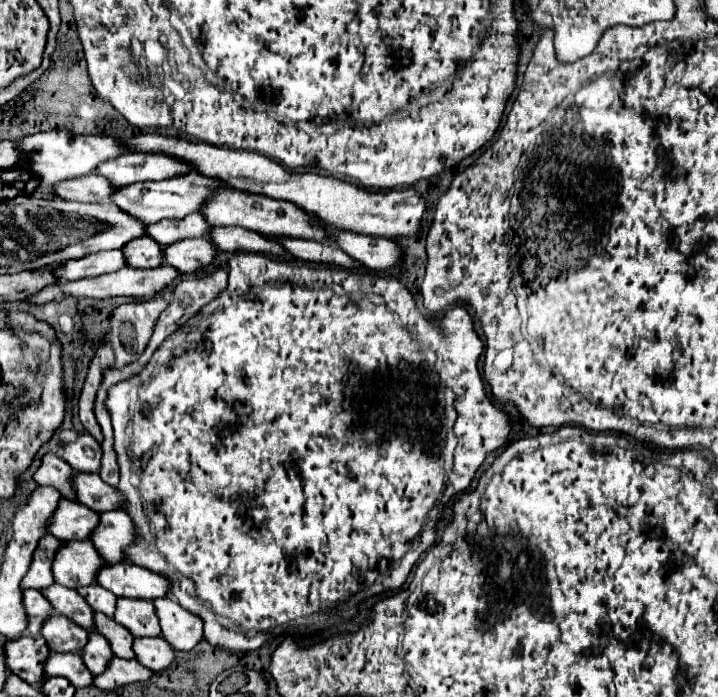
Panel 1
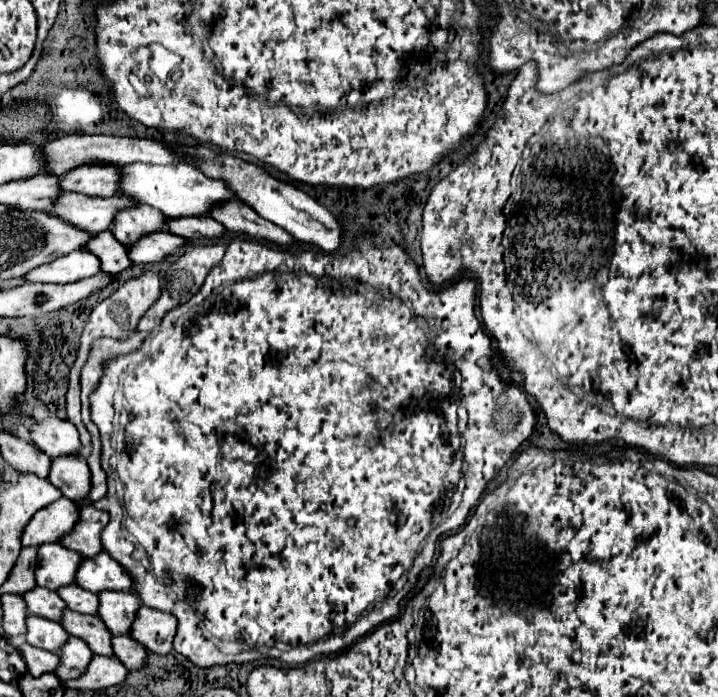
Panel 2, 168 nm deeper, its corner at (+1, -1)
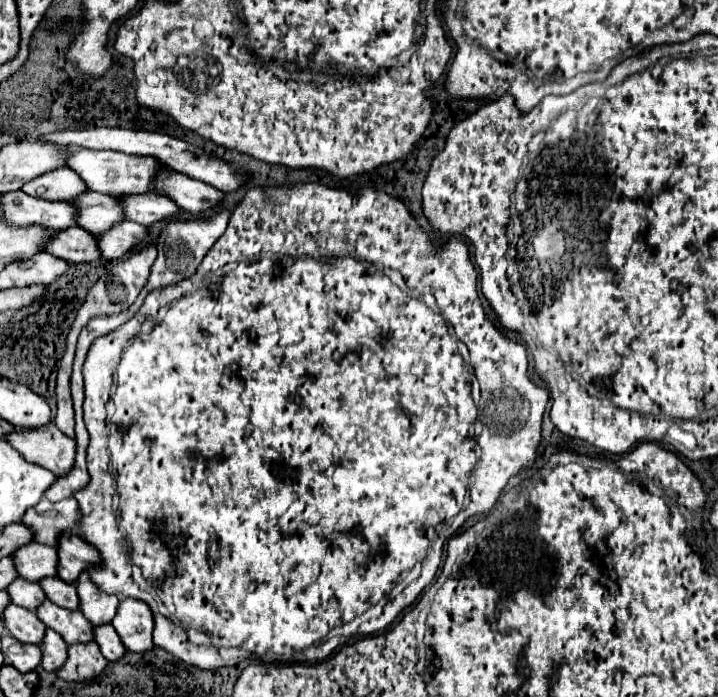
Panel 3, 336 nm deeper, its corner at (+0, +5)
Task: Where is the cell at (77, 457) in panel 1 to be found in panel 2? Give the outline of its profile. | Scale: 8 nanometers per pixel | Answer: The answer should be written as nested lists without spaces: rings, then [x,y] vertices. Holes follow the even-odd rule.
[[[47,412],[45,418],[29,424],[27,430],[33,444],[51,458],[81,452],[77,428],[67,420],[59,420],[53,412]]]

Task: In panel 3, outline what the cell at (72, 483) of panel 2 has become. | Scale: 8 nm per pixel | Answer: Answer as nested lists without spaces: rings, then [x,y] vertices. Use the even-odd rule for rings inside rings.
[[[46,426],[44,430],[18,430],[12,438],[6,438],[28,462],[48,468],[58,478],[66,476],[76,462],[76,442],[56,430],[56,426]]]

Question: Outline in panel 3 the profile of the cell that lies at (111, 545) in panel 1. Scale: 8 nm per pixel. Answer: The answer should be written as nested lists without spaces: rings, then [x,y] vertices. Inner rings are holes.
[[[42,498],[42,502],[24,514],[22,522],[36,526],[36,542],[56,546],[60,542],[60,534],[64,530],[70,530],[70,524],[80,526],[82,512],[76,498],[66,498],[60,502],[48,502]]]

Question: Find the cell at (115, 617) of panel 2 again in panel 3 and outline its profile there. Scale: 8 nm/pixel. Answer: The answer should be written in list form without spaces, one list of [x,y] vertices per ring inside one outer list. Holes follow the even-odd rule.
[[[80,574],[80,582],[76,582],[78,594],[80,594],[80,610],[82,614],[96,626],[102,624],[110,624],[120,598],[116,594],[106,594],[104,590],[100,590],[90,578],[88,574]]]

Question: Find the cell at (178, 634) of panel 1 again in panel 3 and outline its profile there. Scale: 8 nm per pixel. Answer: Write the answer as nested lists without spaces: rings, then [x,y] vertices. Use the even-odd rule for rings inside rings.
[[[124,598],[112,620],[112,626],[128,650],[144,652],[154,648],[154,614],[146,602]]]

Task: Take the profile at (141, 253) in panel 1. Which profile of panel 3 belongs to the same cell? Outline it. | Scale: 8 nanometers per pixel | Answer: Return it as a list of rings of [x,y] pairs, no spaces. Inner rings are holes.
[[[84,228],[60,230],[46,246],[46,252],[68,262],[96,262],[102,258],[98,236]]]

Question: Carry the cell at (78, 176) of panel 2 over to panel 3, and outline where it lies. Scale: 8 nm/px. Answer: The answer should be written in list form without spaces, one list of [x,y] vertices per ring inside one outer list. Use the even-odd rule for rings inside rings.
[[[64,166],[60,170],[34,178],[34,182],[26,182],[22,190],[26,194],[46,198],[46,200],[72,200],[88,192],[88,186],[74,170]]]

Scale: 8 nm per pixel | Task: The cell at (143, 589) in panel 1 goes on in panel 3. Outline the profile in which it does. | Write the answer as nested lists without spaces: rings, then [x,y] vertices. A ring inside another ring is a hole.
[[[66,530],[60,536],[60,578],[66,582],[76,582],[78,576],[94,566],[100,566],[98,550],[88,544],[78,530]]]

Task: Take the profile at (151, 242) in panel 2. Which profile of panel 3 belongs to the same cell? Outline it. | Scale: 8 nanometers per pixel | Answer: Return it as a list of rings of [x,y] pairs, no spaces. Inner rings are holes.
[[[126,220],[126,222],[120,222],[120,226],[114,226],[112,230],[100,234],[100,250],[104,258],[116,260],[128,254],[134,246],[138,246],[148,236],[150,236],[148,226]]]

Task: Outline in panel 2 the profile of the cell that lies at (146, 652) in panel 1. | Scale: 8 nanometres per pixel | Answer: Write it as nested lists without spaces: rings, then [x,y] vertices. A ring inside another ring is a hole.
[[[113,636],[111,646],[113,646],[115,658],[119,658],[119,662],[125,664],[127,670],[139,670],[139,668],[143,668],[147,650],[139,642],[135,644],[135,640],[129,638],[129,636]]]

